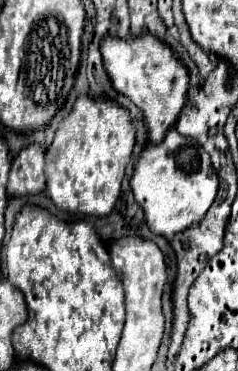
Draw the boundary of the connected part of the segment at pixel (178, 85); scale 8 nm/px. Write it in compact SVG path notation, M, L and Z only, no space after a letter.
M150 33L132 35L130 39L106 35L100 41L100 53L112 87L142 109L144 123L148 127L148 139L152 143L162 143L166 131L176 123L182 107L186 105L188 69L164 41Z

